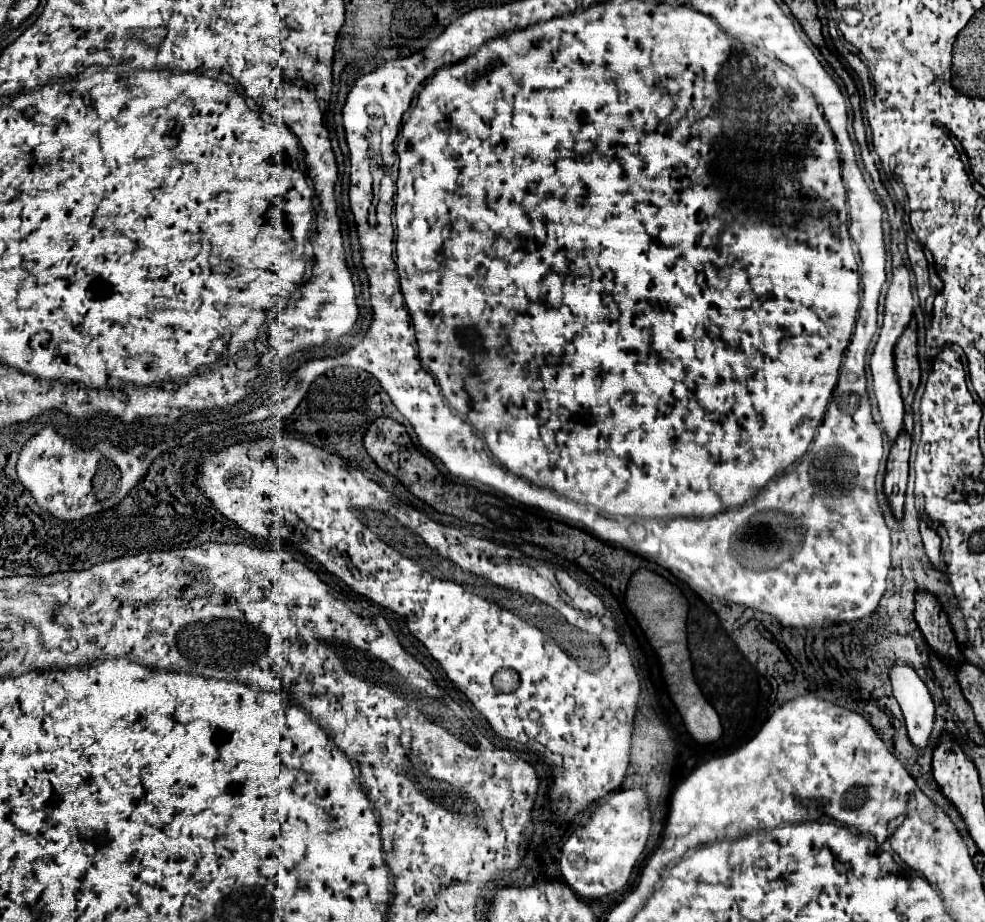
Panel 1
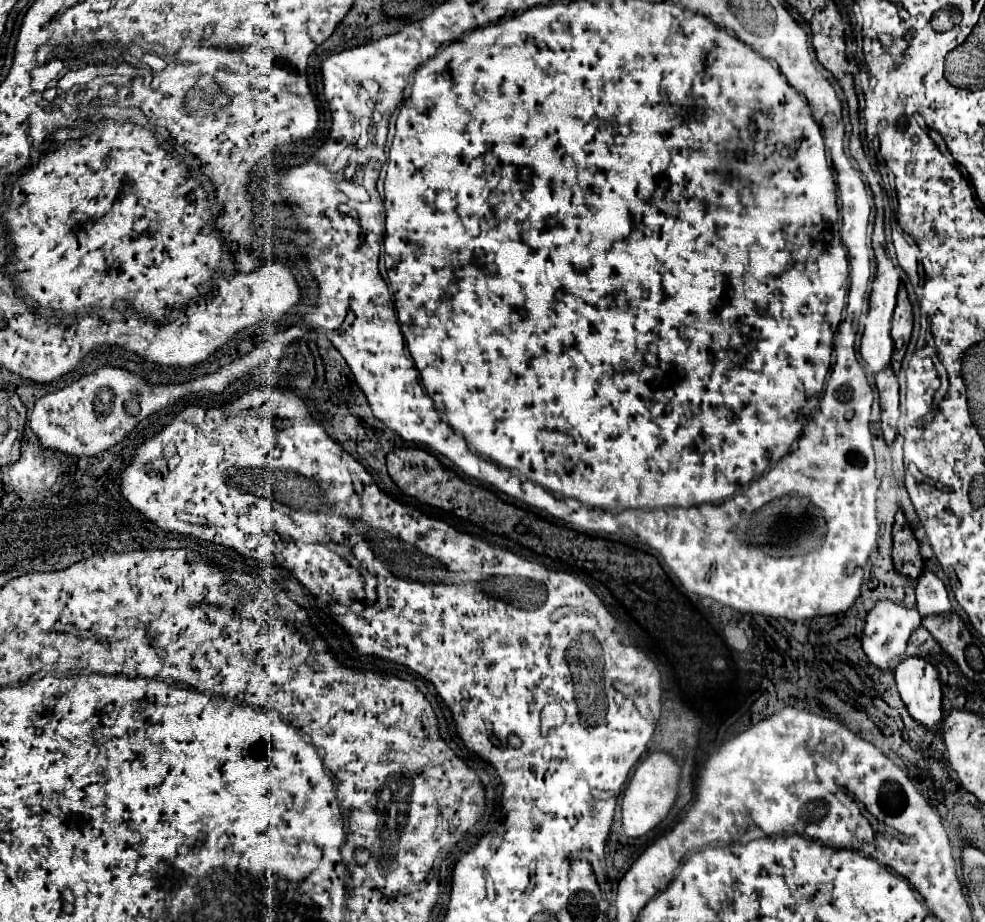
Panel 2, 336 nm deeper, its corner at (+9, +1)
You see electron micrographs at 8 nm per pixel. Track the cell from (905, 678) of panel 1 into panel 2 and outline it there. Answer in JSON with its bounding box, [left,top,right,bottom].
[862,600,922,672]

